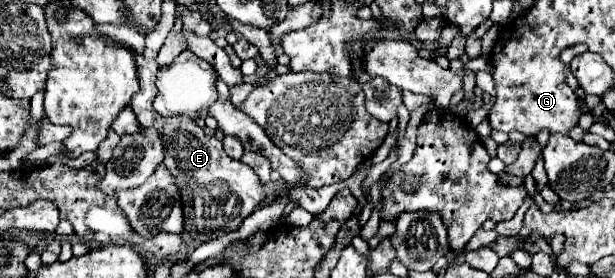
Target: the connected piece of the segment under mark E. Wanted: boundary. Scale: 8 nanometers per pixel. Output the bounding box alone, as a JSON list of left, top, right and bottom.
[130,50,264,242]

